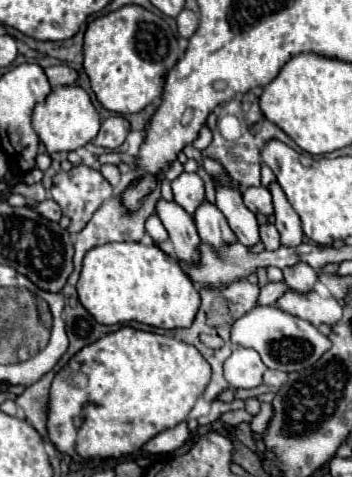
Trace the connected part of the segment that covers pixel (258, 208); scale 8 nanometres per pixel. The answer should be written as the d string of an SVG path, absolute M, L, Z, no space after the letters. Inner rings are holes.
M252 186L252 188L246 188L244 192L242 192L242 196L244 196L244 204L254 212L254 214L264 214L264 216L270 216L272 212L274 212L274 208L272 208L272 196L270 196L270 192L268 192L268 188L264 188L264 186Z

